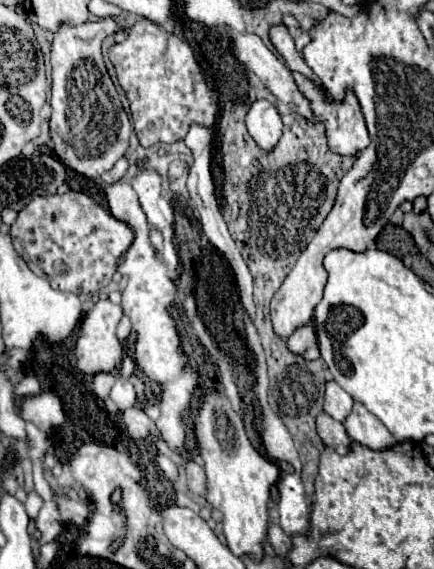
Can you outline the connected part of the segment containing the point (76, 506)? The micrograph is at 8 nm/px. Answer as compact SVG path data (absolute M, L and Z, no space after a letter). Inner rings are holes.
M53 494L53 499L58 507L58 511L65 523L74 523L78 527L82 527L88 519L88 505L82 501L70 501L65 495Z

